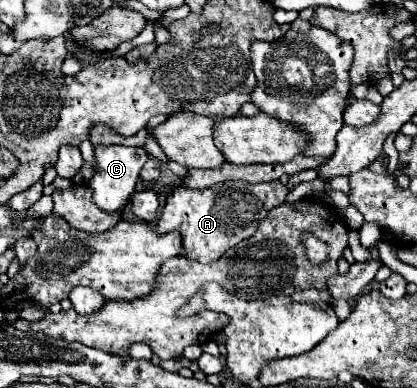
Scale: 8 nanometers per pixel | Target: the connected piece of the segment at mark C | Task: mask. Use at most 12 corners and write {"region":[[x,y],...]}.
{"region":[[95,145],[93,201],[117,211],[149,159],[143,147]]}

